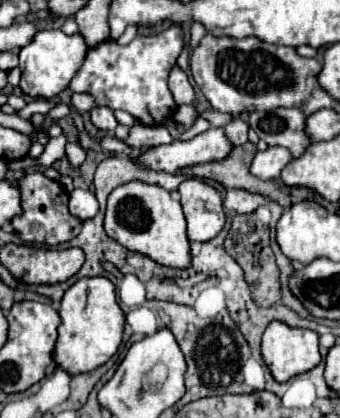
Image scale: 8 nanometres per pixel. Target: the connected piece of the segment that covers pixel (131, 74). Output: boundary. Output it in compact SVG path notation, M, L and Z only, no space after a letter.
M177 24L163 28L157 34L135 36L127 46L121 46L115 40L105 40L87 50L85 62L71 82L71 90L89 92L93 94L97 106L109 106L113 110L121 108L145 126L165 124L177 110L171 90L167 88L167 76L183 46L183 30Z

